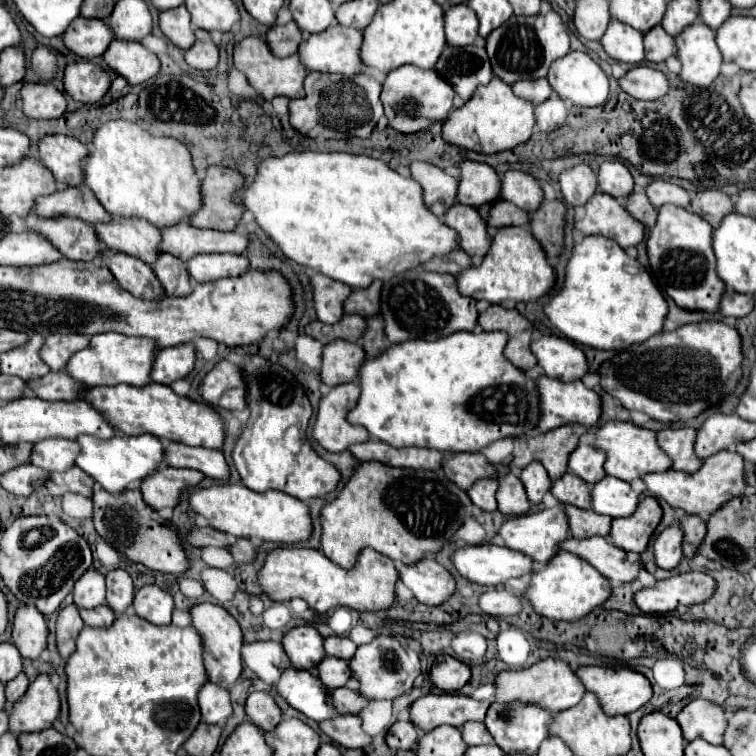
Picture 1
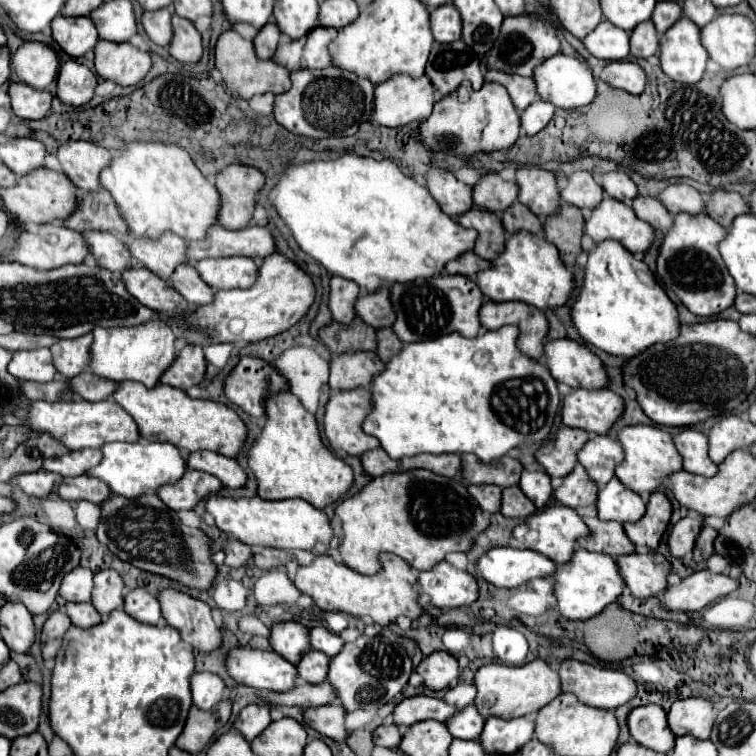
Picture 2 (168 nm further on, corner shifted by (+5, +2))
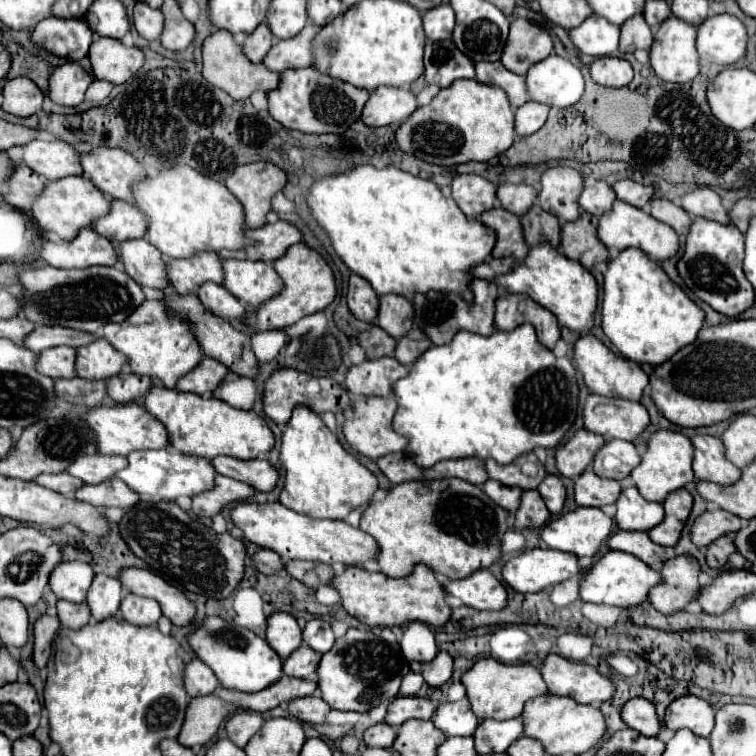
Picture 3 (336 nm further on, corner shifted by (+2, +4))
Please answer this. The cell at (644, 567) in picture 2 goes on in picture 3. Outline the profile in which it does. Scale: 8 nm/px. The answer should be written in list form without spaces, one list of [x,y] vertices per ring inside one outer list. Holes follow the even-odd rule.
[[[682,555],[672,557],[662,565],[662,583],[654,585],[650,589],[648,601],[654,609],[660,613],[676,613],[680,611],[688,601],[694,599],[700,583],[698,583],[700,565],[694,557]]]

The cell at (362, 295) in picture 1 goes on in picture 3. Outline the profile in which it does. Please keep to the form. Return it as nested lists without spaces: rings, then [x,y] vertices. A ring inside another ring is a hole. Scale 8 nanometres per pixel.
[[[394,293],[380,297],[376,323],[394,339],[400,339],[402,335],[410,331],[412,317],[414,317],[414,309],[412,309],[410,299],[402,295],[394,295]]]

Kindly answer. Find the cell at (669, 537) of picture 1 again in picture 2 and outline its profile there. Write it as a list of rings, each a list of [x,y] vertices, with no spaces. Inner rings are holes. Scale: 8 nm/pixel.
[[[699,515],[699,517],[685,517],[673,527],[669,541],[667,541],[673,557],[685,557],[693,551],[695,539],[701,533],[703,523],[705,523],[705,517]]]

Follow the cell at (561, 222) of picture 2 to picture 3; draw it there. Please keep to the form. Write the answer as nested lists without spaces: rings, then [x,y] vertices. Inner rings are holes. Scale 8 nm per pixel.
[[[582,211],[578,221],[562,223],[560,235],[560,251],[568,257],[578,261],[582,267],[592,269],[594,263],[606,263],[610,259],[608,249],[596,235],[598,217]]]

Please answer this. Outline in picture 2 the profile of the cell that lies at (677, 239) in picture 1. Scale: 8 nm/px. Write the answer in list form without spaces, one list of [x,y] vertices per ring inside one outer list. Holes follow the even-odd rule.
[[[679,213],[675,217],[675,225],[663,239],[657,259],[657,275],[661,277],[665,289],[675,293],[681,299],[681,303],[695,315],[701,317],[719,315],[735,301],[737,295],[735,281],[719,255],[719,243],[725,237],[727,229],[713,221],[707,213],[699,215]]]

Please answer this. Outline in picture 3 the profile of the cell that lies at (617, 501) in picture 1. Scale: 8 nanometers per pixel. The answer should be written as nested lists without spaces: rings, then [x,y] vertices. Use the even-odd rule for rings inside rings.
[[[624,487],[620,491],[620,497],[616,501],[616,515],[614,515],[614,523],[620,529],[648,531],[662,519],[664,519],[662,503],[646,501],[636,487]]]

